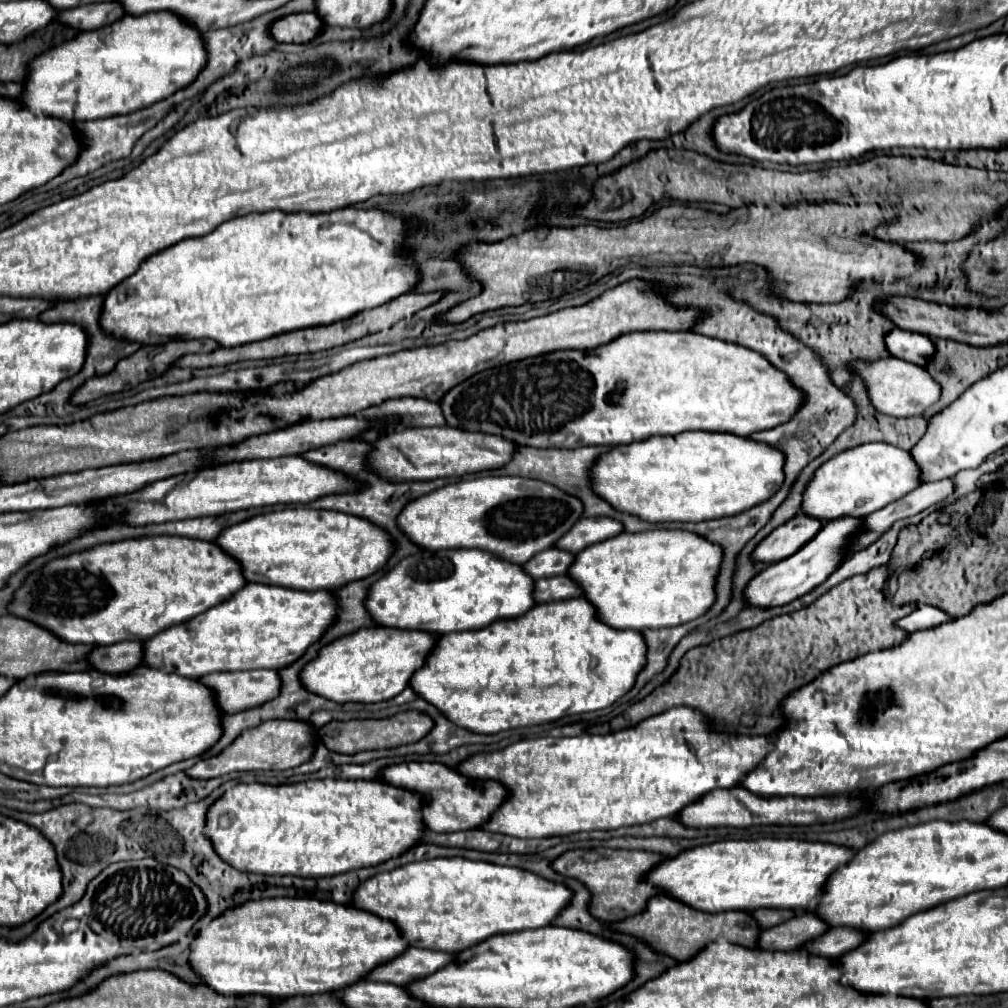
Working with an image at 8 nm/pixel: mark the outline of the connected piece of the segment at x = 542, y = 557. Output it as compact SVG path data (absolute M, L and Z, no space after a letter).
M551 547L551 549L535 555L523 567L527 569L527 573L531 573L531 577L539 579L539 577L553 577L559 573L569 573L573 563L575 563L575 553Z

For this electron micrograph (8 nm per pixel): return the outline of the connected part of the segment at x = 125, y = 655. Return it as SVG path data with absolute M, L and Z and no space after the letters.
M121 641L115 645L97 647L91 651L89 661L103 673L127 673L129 669L139 667L139 661L143 661L143 643Z

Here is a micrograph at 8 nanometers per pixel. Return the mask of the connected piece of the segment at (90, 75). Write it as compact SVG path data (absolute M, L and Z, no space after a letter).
M145 13L125 15L113 25L79 33L77 37L53 47L41 57L31 61L31 75L27 79L27 91L21 101L29 111L41 111L49 117L61 117L67 121L91 121L121 113L133 113L135 109L153 105L163 97L171 97L179 89L191 85L199 75L199 69L207 65L207 49L203 49L203 35L191 25L183 25L175 13Z

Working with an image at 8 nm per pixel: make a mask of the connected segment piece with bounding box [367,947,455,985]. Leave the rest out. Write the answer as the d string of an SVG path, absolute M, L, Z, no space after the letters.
M409 947L407 953L403 953L403 957L399 955L397 959L373 969L367 979L385 981L393 985L409 985L443 969L451 961L455 961L455 953L439 953L439 951Z

